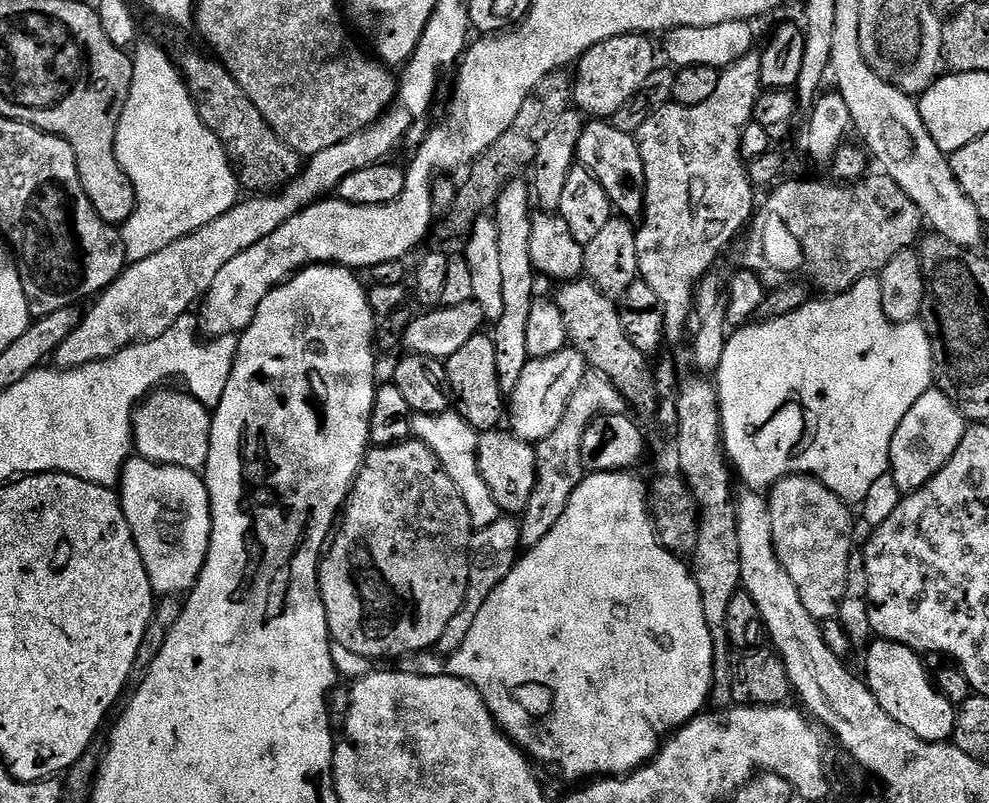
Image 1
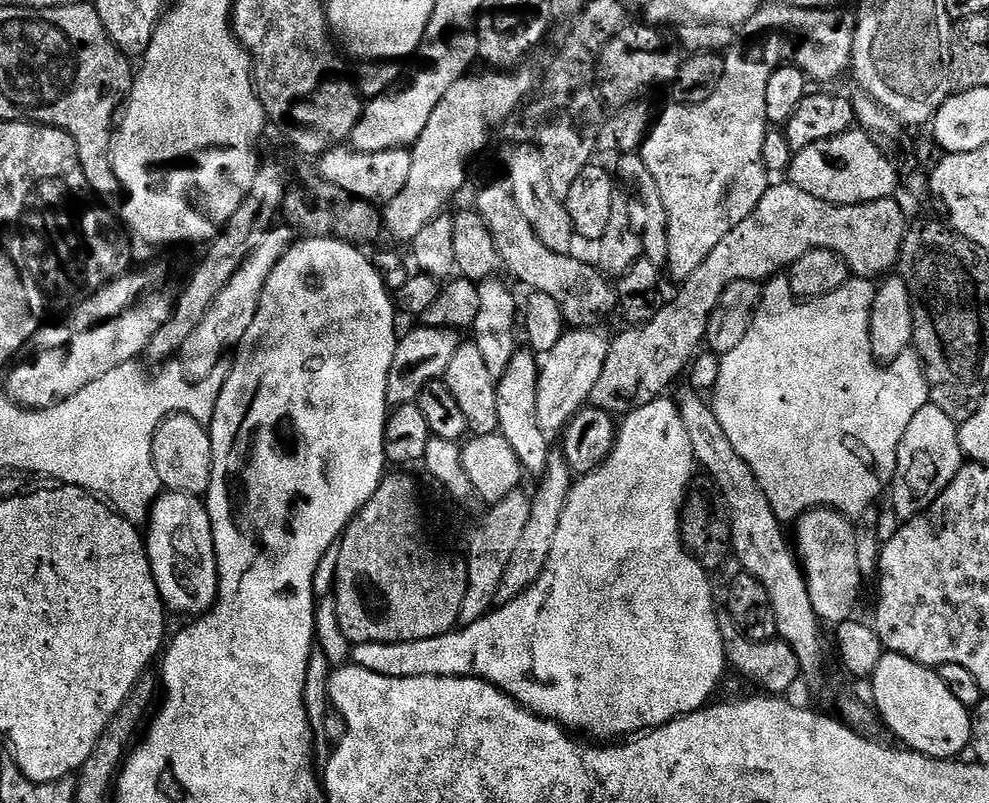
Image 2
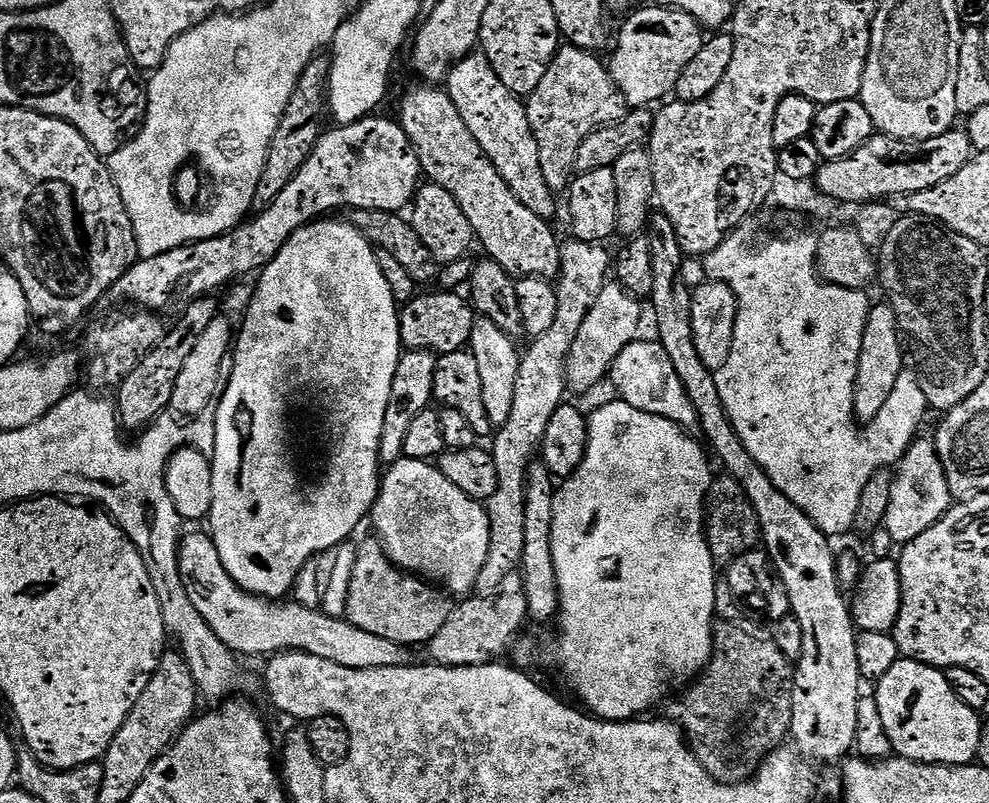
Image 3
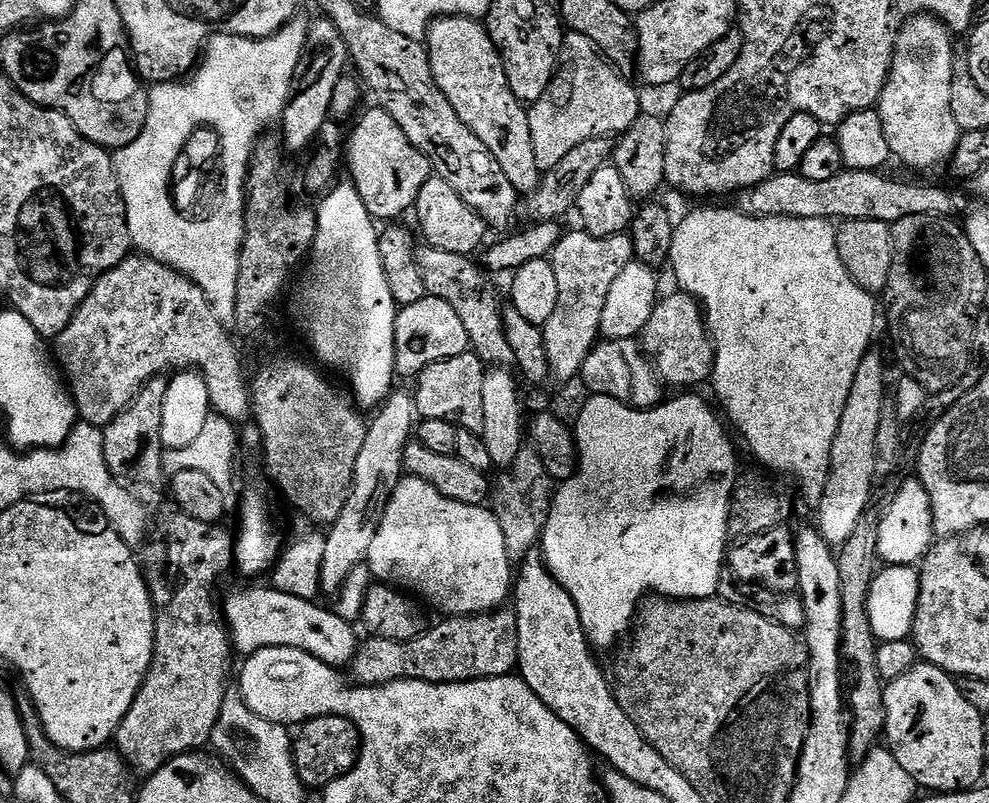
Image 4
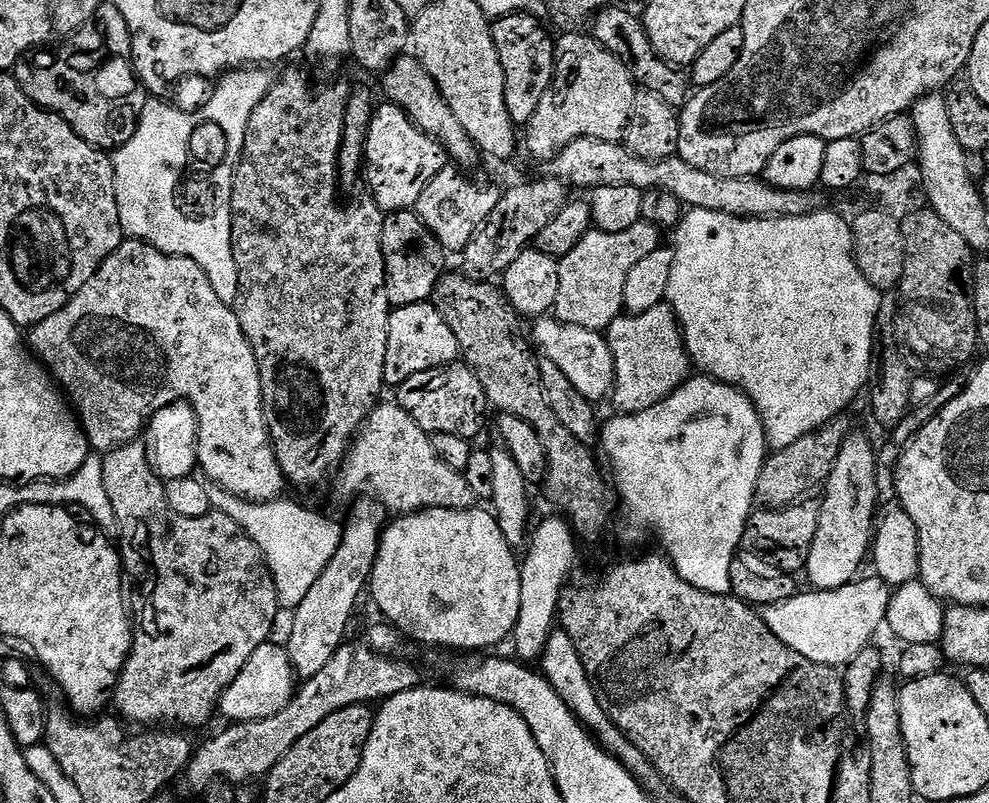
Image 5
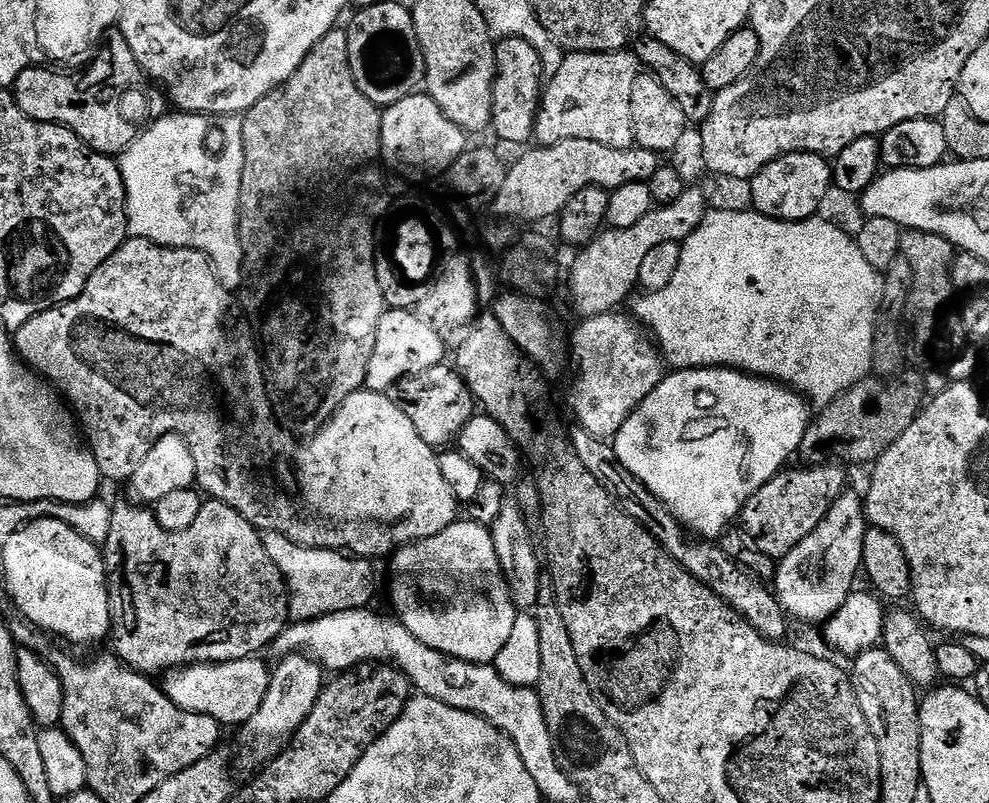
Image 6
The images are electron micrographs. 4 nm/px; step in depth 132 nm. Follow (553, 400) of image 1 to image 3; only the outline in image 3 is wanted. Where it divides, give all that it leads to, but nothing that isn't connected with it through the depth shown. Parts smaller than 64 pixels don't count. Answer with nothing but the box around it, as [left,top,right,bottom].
[566,282,641,392]

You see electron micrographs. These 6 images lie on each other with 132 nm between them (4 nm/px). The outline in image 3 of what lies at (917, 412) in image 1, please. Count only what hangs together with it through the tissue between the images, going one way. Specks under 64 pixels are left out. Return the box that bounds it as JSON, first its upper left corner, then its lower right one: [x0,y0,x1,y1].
[882,438,954,546]

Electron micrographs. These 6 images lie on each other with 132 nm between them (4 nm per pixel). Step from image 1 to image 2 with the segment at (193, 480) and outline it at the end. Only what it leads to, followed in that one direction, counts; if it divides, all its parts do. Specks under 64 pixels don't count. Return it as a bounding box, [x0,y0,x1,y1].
[146,491,220,618]

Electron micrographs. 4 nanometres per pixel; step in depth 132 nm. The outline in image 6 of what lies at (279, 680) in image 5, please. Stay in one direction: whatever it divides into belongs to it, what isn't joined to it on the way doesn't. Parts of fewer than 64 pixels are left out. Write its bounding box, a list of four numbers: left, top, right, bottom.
[162,658,269,726]

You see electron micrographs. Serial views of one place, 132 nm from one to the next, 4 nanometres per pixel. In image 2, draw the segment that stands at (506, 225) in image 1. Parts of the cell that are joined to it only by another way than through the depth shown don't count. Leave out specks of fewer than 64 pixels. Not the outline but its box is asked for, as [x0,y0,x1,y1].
[496,350,550,478]

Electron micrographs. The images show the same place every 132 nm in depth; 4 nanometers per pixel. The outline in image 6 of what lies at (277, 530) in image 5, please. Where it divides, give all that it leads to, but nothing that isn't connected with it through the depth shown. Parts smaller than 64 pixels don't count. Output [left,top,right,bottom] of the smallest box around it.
[263,532,376,623]

